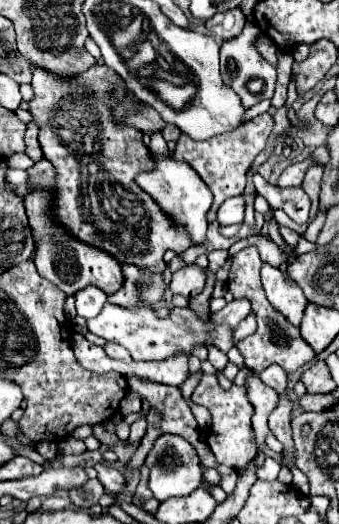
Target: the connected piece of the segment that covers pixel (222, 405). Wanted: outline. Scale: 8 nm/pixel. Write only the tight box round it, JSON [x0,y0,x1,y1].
[191,375,257,469]

